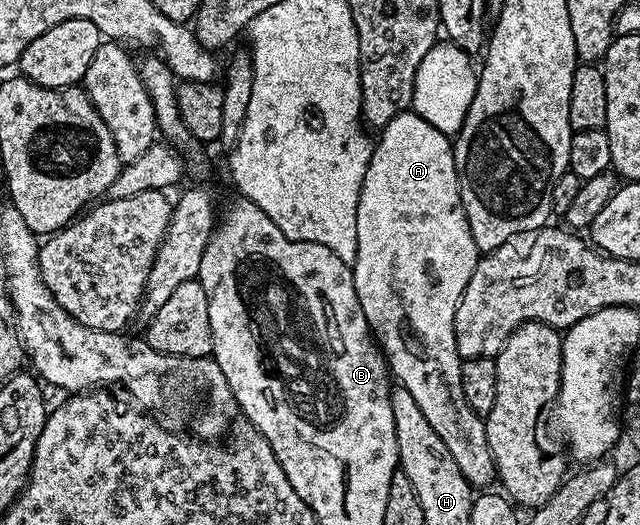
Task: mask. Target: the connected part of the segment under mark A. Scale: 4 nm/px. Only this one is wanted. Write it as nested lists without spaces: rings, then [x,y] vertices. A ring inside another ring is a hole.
[[[411,110],[399,112],[388,125],[379,129],[378,136],[380,136],[380,141],[378,139],[375,141],[372,161],[368,163],[366,178],[362,182],[362,190],[358,198],[358,214],[356,215],[358,246],[356,247],[355,261],[351,265],[354,290],[358,290],[358,302],[362,306],[362,314],[366,314],[366,322],[383,351],[384,359],[388,361],[388,367],[395,383],[399,387],[410,390],[410,395],[413,396],[415,404],[422,409],[426,422],[430,422],[434,434],[438,434],[438,438],[442,438],[446,450],[450,450],[450,455],[454,457],[454,463],[458,465],[458,470],[462,470],[468,483],[472,485],[473,489],[484,490],[491,485],[488,484],[491,480],[493,483],[496,476],[496,463],[492,461],[492,455],[486,442],[485,417],[479,416],[470,406],[470,402],[466,402],[466,394],[462,386],[462,370],[460,369],[462,358],[456,353],[456,339],[454,338],[456,304],[462,298],[462,290],[466,290],[466,282],[470,282],[470,274],[480,260],[482,253],[470,234],[470,222],[466,218],[466,210],[462,206],[460,179],[452,153],[454,144],[450,137],[442,134],[442,130],[434,130],[434,126],[430,126],[430,122],[426,122],[426,118],[422,118]]]

